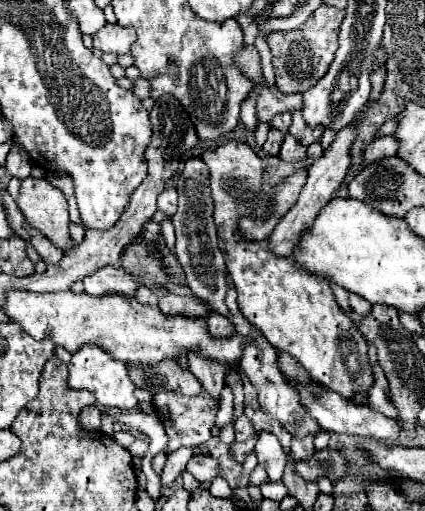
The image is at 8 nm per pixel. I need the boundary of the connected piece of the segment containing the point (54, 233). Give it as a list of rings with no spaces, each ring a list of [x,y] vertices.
[[[24,178],[16,204],[26,222],[40,230],[58,248],[70,250],[72,240],[68,232],[68,204],[64,194],[44,178]]]

